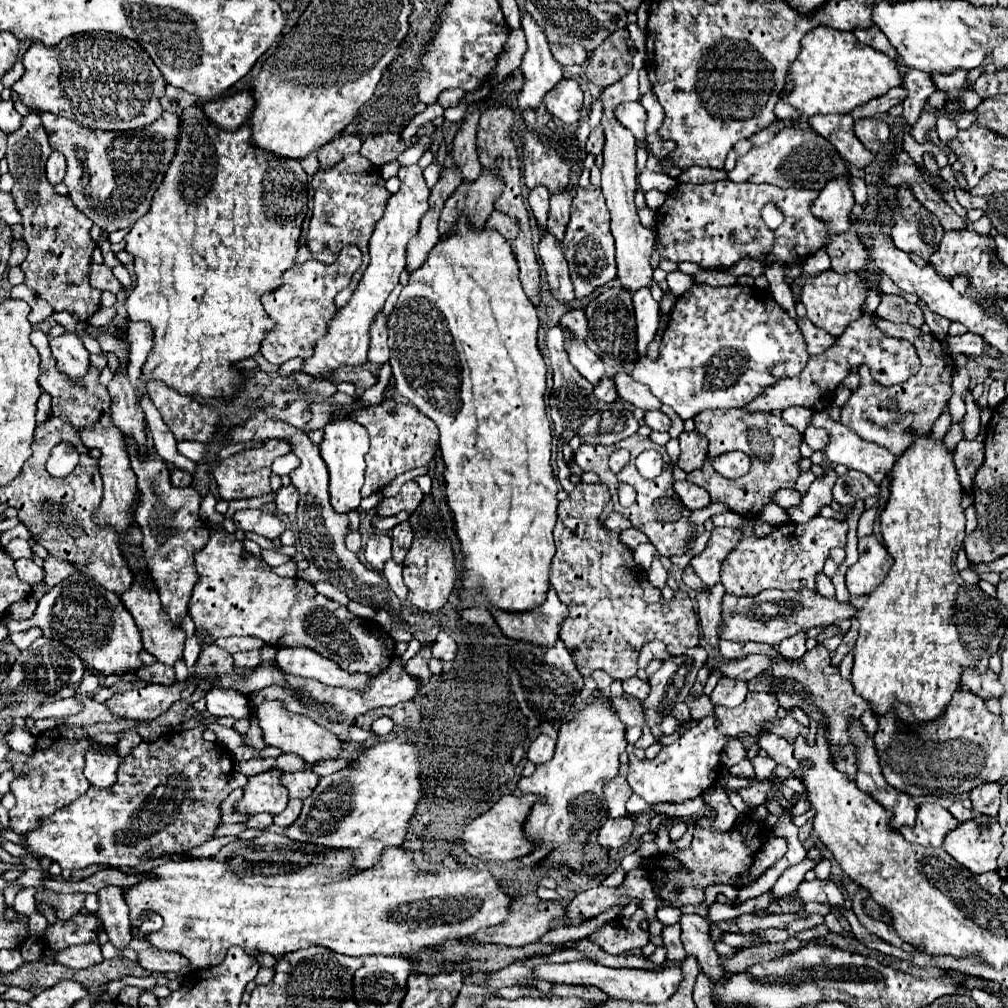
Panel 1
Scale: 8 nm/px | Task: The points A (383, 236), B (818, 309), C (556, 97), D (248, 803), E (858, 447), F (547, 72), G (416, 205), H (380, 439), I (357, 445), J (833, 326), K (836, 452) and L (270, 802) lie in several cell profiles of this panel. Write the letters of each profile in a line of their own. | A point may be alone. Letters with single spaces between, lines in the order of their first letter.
A G
B J
C
D L
E K
F
H
I

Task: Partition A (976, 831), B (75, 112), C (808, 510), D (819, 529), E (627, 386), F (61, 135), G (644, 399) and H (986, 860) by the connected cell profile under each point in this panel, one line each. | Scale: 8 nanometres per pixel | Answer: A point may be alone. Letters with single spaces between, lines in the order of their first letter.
A H
B
C
D
E G
F

